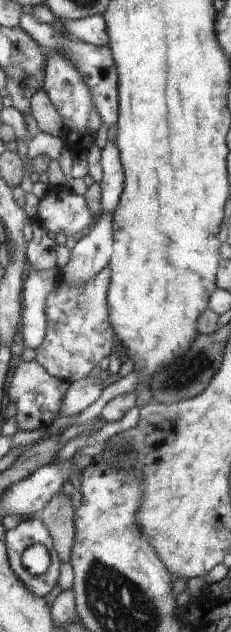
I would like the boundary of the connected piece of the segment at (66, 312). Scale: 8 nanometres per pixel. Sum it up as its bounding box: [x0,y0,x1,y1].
[35,267,114,383]

